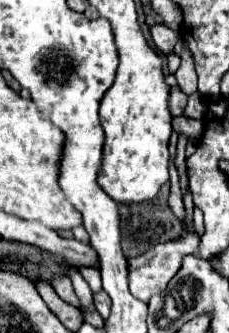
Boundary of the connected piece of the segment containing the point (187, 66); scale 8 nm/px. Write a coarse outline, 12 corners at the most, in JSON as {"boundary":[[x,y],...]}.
{"boundary":[[183,40],[175,46],[181,66],[175,72],[185,94],[197,92],[197,74]]}

